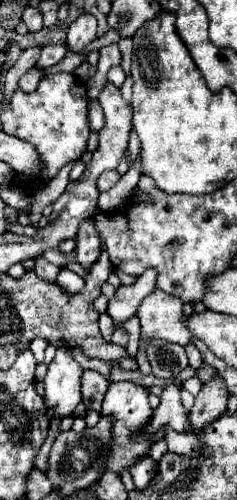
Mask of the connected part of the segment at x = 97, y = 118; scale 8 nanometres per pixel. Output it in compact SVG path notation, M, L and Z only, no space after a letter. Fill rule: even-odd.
M97 99L89 103L89 125L93 131L101 131L101 125L105 125L105 115L101 113L101 105Z

